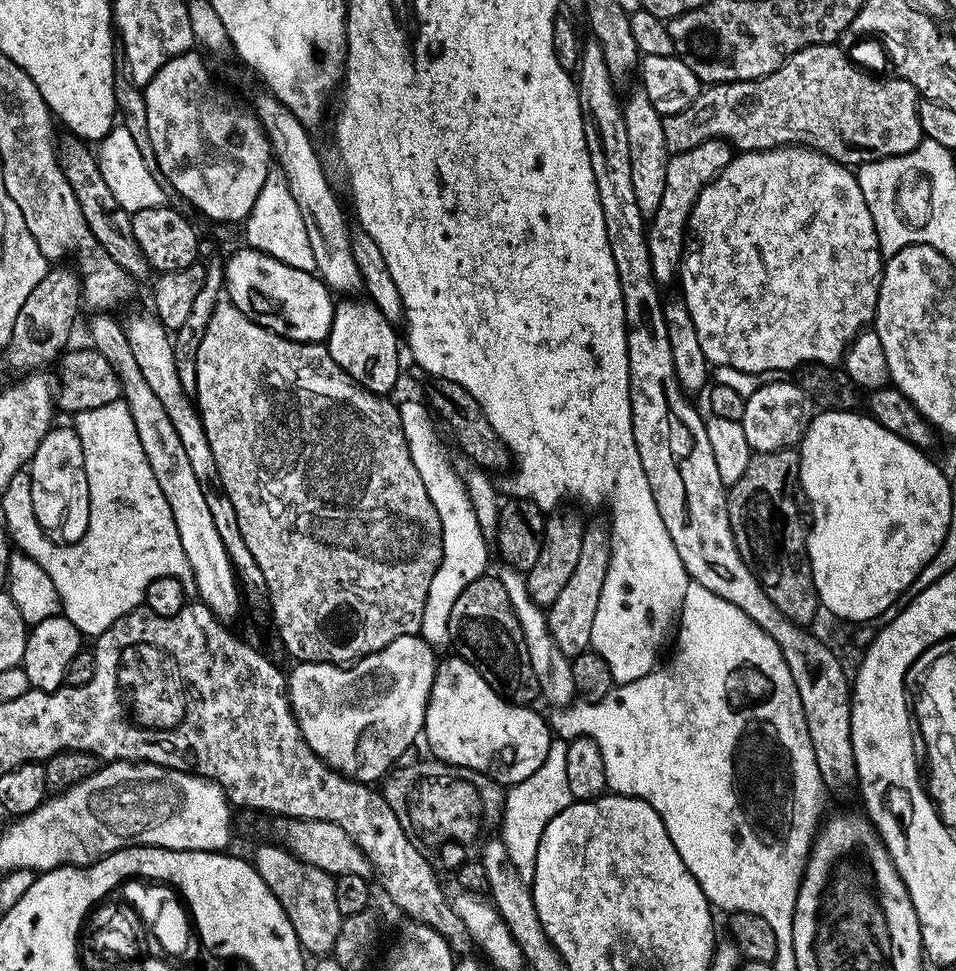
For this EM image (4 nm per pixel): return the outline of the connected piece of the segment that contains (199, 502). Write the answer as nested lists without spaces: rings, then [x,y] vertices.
[[[97,311],[96,316],[88,324],[88,336],[91,347],[95,348],[118,374],[122,385],[122,399],[127,404],[134,418],[134,426],[138,430],[138,442],[142,442],[142,450],[150,462],[150,470],[154,470],[154,478],[158,478],[158,486],[162,486],[162,494],[166,494],[166,502],[170,502],[170,510],[174,514],[174,526],[178,526],[178,538],[182,538],[182,550],[186,554],[186,562],[192,571],[192,580],[196,584],[199,603],[215,614],[221,622],[229,622],[242,609],[242,596],[238,589],[236,571],[230,558],[230,548],[224,545],[224,536],[220,533],[221,525],[210,514],[206,494],[194,476],[193,467],[186,458],[185,447],[174,430],[161,402],[150,390],[149,383],[138,368],[133,351],[124,333],[125,325],[116,321],[105,311]]]

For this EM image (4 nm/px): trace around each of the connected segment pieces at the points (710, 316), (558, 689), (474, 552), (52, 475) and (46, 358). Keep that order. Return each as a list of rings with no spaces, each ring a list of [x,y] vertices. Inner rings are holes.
[[[785,146],[782,148],[767,148],[761,152],[740,152],[733,155],[730,163],[717,174],[712,181],[701,190],[698,198],[692,207],[692,213],[688,219],[688,230],[686,233],[686,243],[684,245],[684,255],[680,261],[678,269],[678,285],[684,293],[682,299],[685,306],[690,310],[690,318],[694,318],[694,330],[698,330],[698,342],[702,342],[702,354],[706,354],[709,365],[716,368],[733,368],[743,372],[778,372],[787,373],[787,368],[791,370],[799,369],[801,364],[831,364],[843,361],[844,353],[848,351],[852,341],[856,339],[858,333],[865,331],[876,319],[876,307],[878,306],[878,290],[880,289],[880,276],[884,273],[885,257],[880,255],[880,243],[878,234],[874,226],[874,218],[870,216],[870,206],[866,206],[866,198],[862,198],[862,186],[858,186],[858,178],[855,171],[847,164],[839,164],[837,160],[831,160],[825,152],[818,152],[814,148],[803,146]]]
[[[501,567],[498,578],[502,586],[506,586],[506,594],[510,594],[510,606],[514,606],[514,614],[518,618],[518,626],[522,626],[522,638],[526,642],[526,650],[530,654],[530,666],[534,670],[534,678],[538,678],[541,697],[549,700],[552,706],[567,706],[577,699],[576,687],[574,686],[574,674],[572,662],[569,657],[558,650],[558,642],[548,629],[548,618],[545,609],[540,608],[534,598],[528,593],[528,582],[525,573],[516,568]]]
[[[416,400],[399,401],[400,421],[404,427],[404,437],[408,443],[414,466],[418,466],[418,474],[422,474],[422,482],[426,482],[426,494],[430,494],[430,502],[434,502],[434,510],[438,510],[438,522],[442,530],[442,562],[438,566],[438,570],[434,574],[434,578],[430,582],[430,594],[426,594],[426,610],[422,614],[422,626],[419,635],[424,637],[429,646],[437,650],[443,650],[450,644],[450,610],[454,610],[454,602],[458,602],[458,594],[462,594],[462,590],[466,590],[466,586],[470,586],[470,582],[474,582],[480,576],[485,575],[488,564],[488,548],[490,552],[490,544],[486,541],[486,534],[480,529],[478,518],[471,508],[470,498],[464,488],[464,481],[461,480],[461,473],[455,468],[452,469],[448,465],[448,460],[443,456],[444,448],[440,445],[440,440],[436,437],[434,429],[428,425],[429,411],[423,403],[420,404]]]
[[[53,426],[30,461],[30,475],[32,482],[38,482],[54,492],[58,498],[66,498],[70,506],[70,516],[66,518],[66,530],[62,534],[54,534],[51,539],[58,544],[73,544],[86,534],[86,526],[90,522],[90,486],[86,482],[86,466],[82,454],[82,442],[78,438],[75,427],[59,428]]]
[[[64,266],[49,267],[42,282],[38,282],[38,286],[34,286],[34,290],[30,290],[26,302],[22,302],[22,310],[18,314],[18,318],[14,318],[14,330],[3,352],[5,351],[4,356],[8,359],[9,366],[17,368],[20,374],[29,374],[43,369],[48,366],[46,364],[50,363],[52,359],[53,363],[69,347],[68,339],[72,336],[72,319],[79,314],[80,308],[82,309],[82,277],[75,267],[60,267]]]

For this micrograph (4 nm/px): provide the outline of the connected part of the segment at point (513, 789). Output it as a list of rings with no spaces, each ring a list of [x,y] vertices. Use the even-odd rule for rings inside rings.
[[[553,742],[542,766],[530,774],[522,782],[511,785],[504,798],[504,816],[498,825],[499,839],[504,841],[506,854],[510,854],[510,862],[514,862],[514,870],[524,881],[530,882],[534,878],[534,866],[538,858],[538,842],[542,842],[542,830],[566,806],[574,803],[570,794],[570,782],[566,778],[566,750],[567,743]]]

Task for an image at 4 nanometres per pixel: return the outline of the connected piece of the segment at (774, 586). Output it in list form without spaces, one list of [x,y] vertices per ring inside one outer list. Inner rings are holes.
[[[783,448],[769,452],[753,452],[750,462],[746,462],[746,474],[738,478],[727,489],[728,514],[730,530],[738,552],[745,560],[746,566],[757,577],[762,590],[770,601],[786,616],[788,620],[801,626],[808,626],[821,611],[822,605],[812,577],[812,567],[808,561],[808,538],[806,524],[800,521],[800,512],[792,501],[792,487],[797,487],[800,478],[800,453],[796,448]]]

